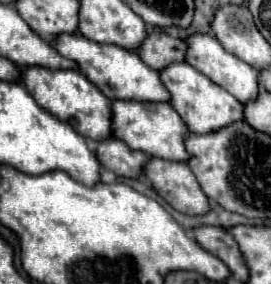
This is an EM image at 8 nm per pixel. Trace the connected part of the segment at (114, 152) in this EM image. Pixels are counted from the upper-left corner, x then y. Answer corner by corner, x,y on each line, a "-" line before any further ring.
105,139
97,145
97,157
105,169
111,169
119,177
139,179
143,175
143,167
149,163
149,155
143,151
129,149
119,139

